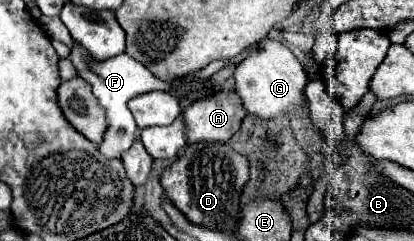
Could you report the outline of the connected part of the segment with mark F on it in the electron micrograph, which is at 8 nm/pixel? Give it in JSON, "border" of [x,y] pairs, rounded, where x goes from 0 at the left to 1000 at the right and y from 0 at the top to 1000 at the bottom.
{"border":[[[176,174],[176,199],[171,199],[171,266],[181,274],[186,307],[220,349],[225,365],[225,390],[234,398],[239,432],[258,456],[258,506],[263,506],[263,531],[254,548],[254,573],[249,589],[239,598],[239,622],[258,647],[258,656],[292,656],[292,639],[302,622],[312,622],[312,606],[321,598],[326,581],[326,556],[331,556],[331,515],[326,498],[316,490],[316,465],[307,448],[307,415],[345,390],[345,382],[365,382],[365,373],[403,373],[403,349],[384,324],[374,324],[345,266],[336,266],[331,249],[321,249],[316,232],[307,224],[287,224],[287,232],[273,232],[268,249],[258,257],[239,257],[239,249],[225,249],[225,232],[205,207],[205,199],[191,199],[191,183]]]}

